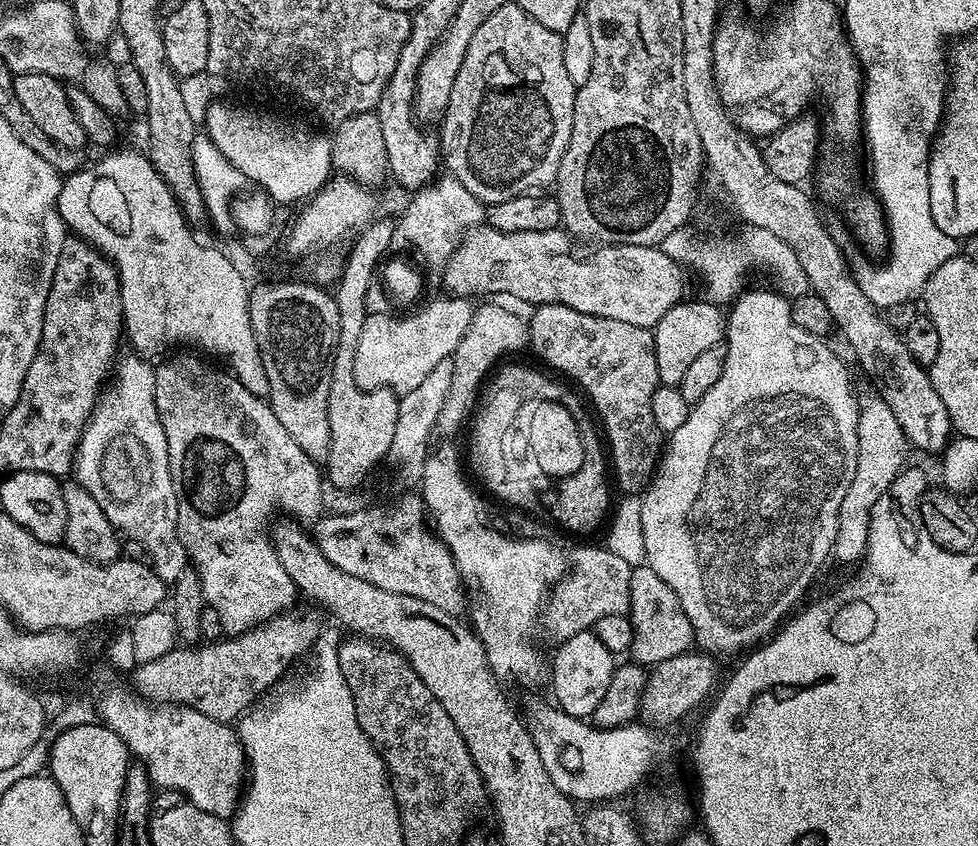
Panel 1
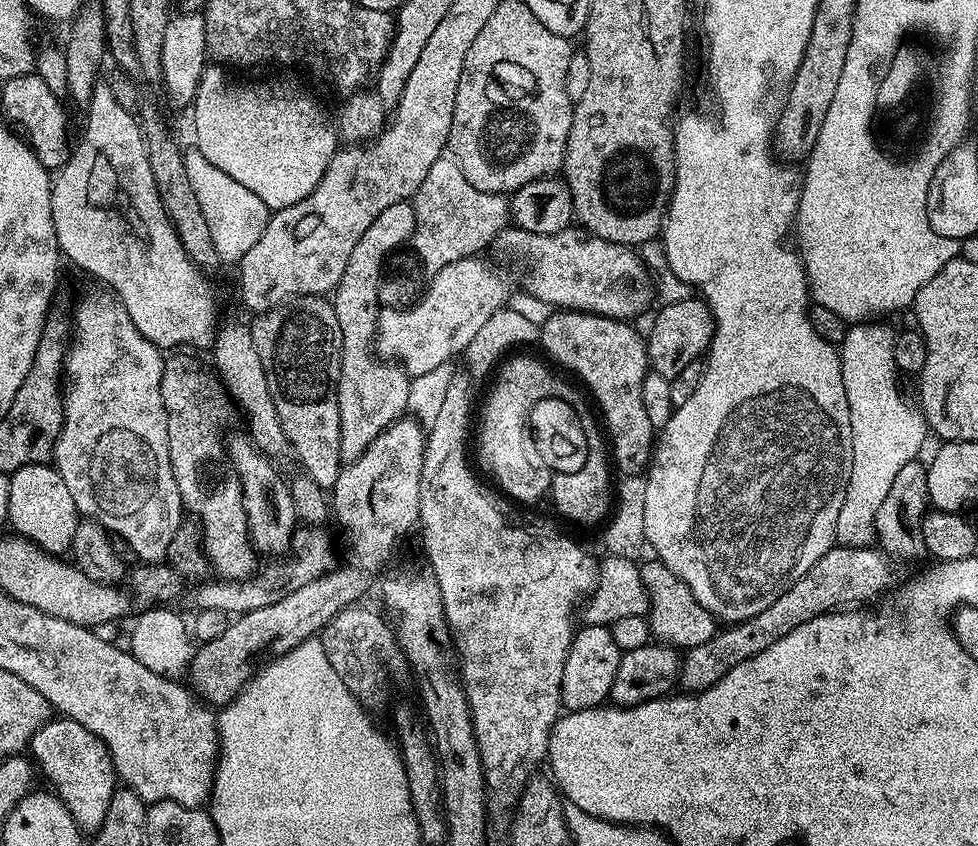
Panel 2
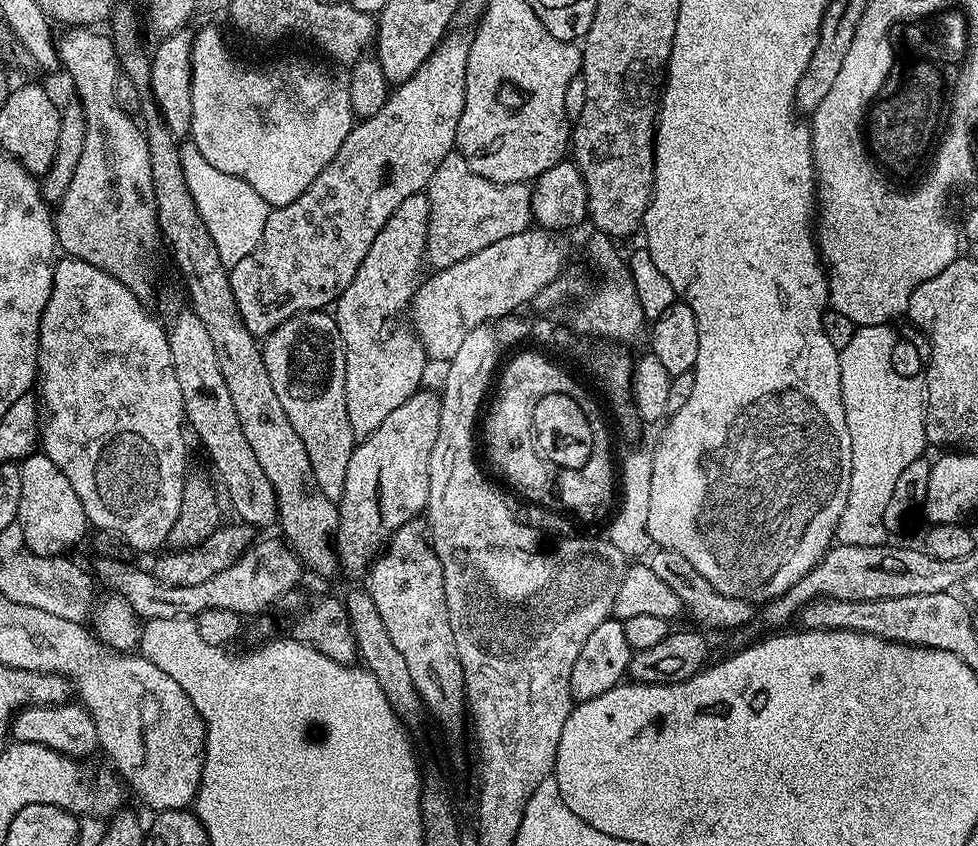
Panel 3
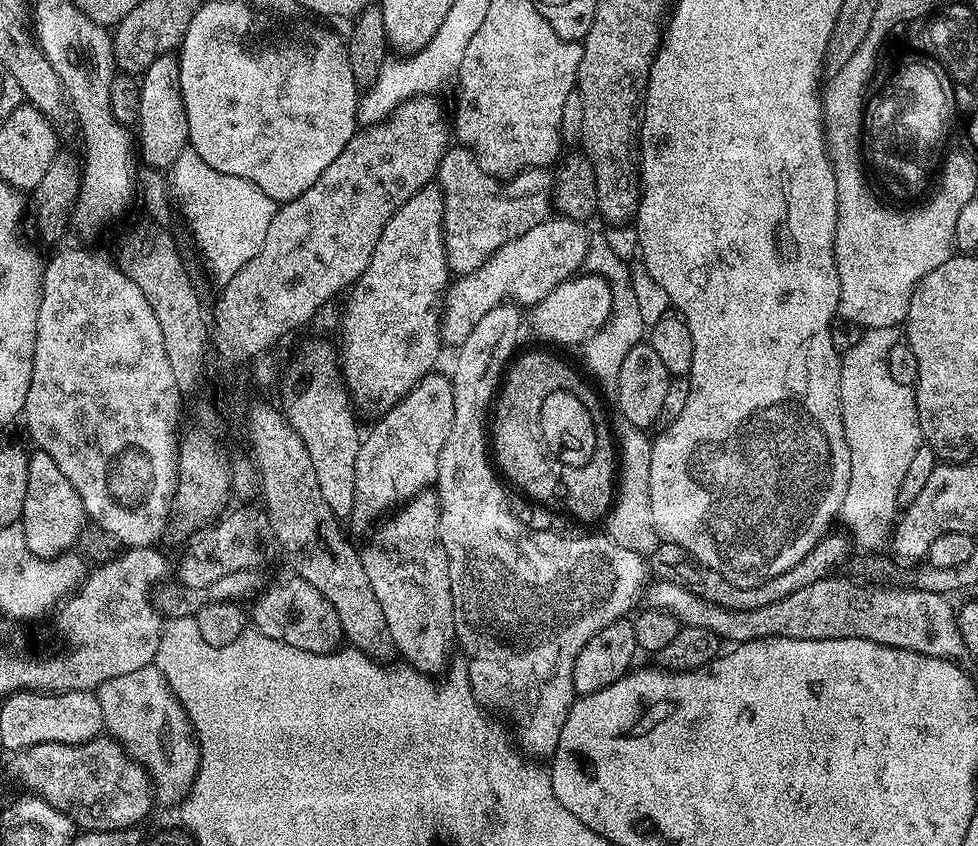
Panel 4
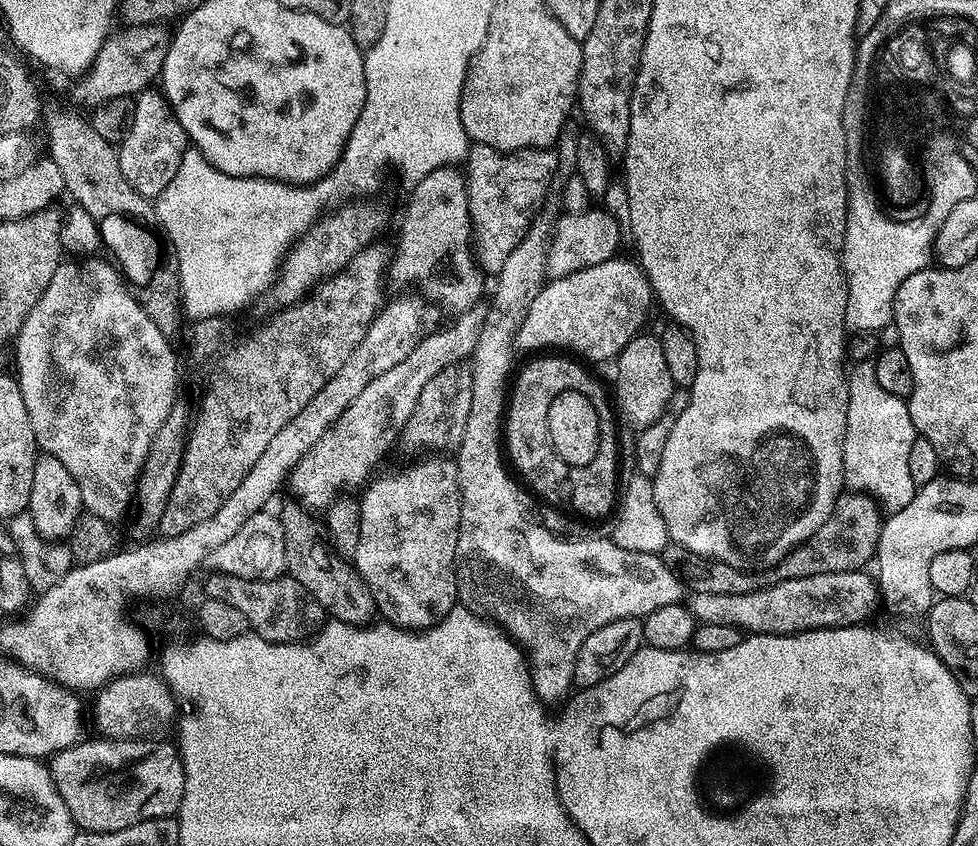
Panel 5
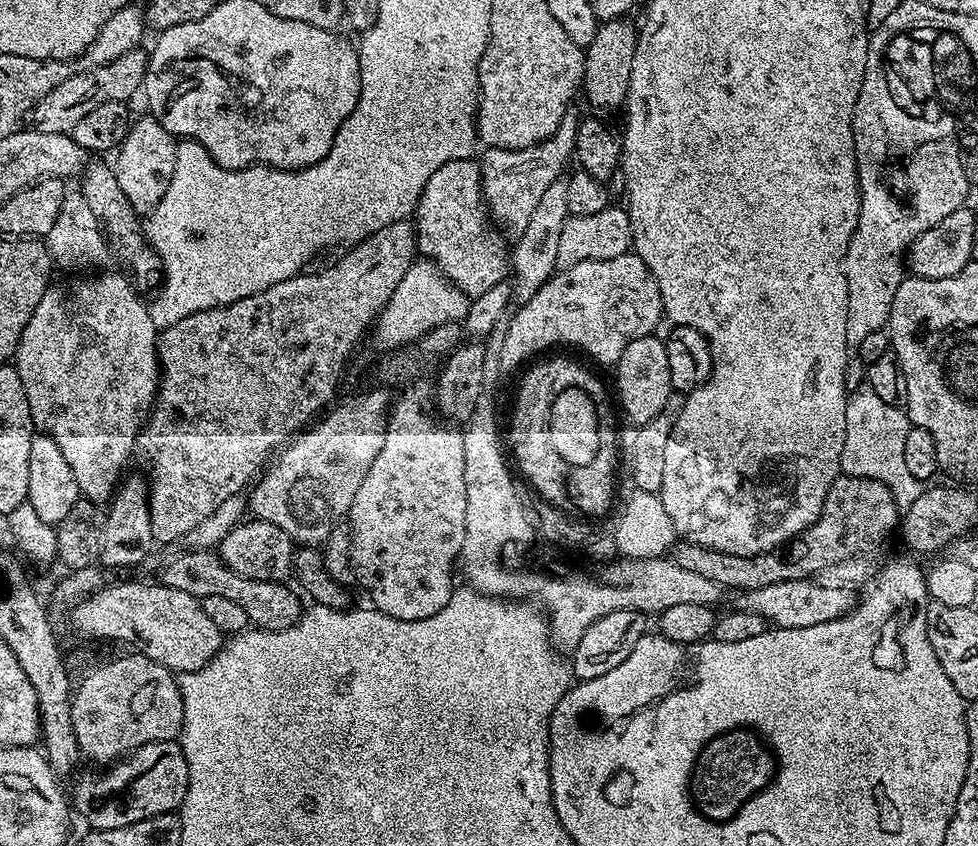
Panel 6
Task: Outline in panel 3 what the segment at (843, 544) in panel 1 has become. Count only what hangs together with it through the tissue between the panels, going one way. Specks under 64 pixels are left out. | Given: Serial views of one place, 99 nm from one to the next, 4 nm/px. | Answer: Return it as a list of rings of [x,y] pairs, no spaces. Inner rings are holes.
[[[891,323],[857,327],[844,348],[839,349],[840,389],[846,414],[846,430],[850,436],[850,463],[847,465],[849,478],[846,504],[836,523],[835,539],[850,546],[878,546],[889,539],[887,536],[890,534],[882,523],[882,517],[896,476],[902,474],[910,462],[925,455],[924,389],[917,377],[902,378],[902,374],[894,374],[890,366],[890,354],[898,343],[898,336],[892,327]]]

